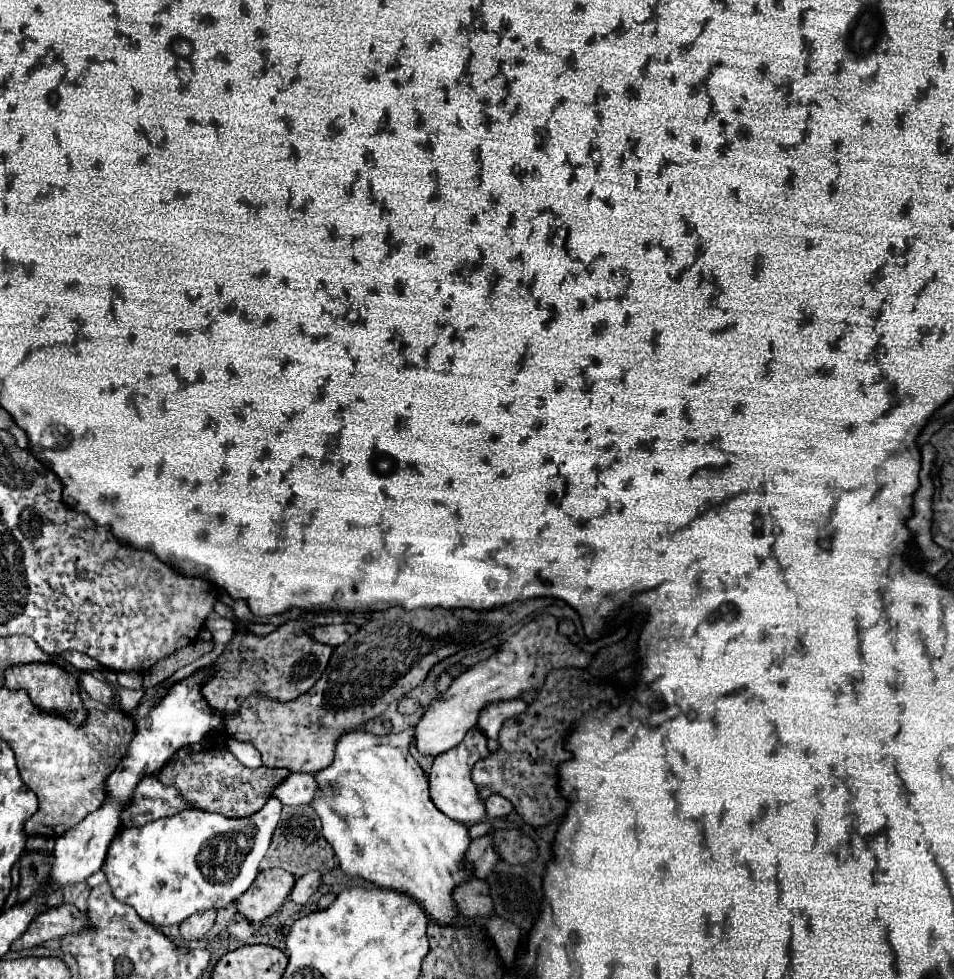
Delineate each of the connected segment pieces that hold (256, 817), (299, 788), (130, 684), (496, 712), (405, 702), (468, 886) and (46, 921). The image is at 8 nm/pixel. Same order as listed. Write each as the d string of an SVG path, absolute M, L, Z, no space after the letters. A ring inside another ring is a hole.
M269 799L263 809L249 817L225 817L219 813L187 809L143 827L123 829L111 841L101 869L105 869L105 877L115 899L131 905L145 923L157 927L179 925L193 913L227 907L249 889L259 873L259 863L269 849L273 831L281 817L281 807L283 805L279 801Z
M291 773L271 789L271 797L279 799L283 805L301 805L311 803L317 791L315 777L311 773Z
M116 671L118 683L127 689L137 690L143 687L143 676L135 671Z
M523 699L487 705L487 707L481 711L481 717L479 717L479 721L477 721L477 729L481 729L489 739L497 739L503 721L509 719L509 717L515 717L515 715L523 713L525 709L527 709L527 703L525 703Z
M409 697L402 698L398 703L398 711L403 715L410 715L420 709L420 703Z
M471 877L465 885L453 889L453 901L457 901L459 915L463 917L489 917L493 915L493 901L485 881Z
M63 903L59 907L43 911L31 925L29 929L13 941L11 951L21 951L29 949L35 945L41 945L47 939L57 939L67 933L77 933L79 929L87 927L87 915L77 911L75 905Z

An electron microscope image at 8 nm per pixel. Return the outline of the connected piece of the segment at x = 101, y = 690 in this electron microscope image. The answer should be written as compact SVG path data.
M83 673L83 675L81 675L81 683L83 683L85 691L89 693L89 697L93 697L95 701L99 701L99 703L103 703L103 705L113 705L115 693L113 693L113 689L111 689L105 681L97 679L97 677L91 675L91 673Z

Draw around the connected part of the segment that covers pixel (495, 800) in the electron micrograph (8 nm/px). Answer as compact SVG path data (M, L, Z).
M491 795L485 801L485 811L487 811L489 819L503 819L513 811L513 805L501 795Z

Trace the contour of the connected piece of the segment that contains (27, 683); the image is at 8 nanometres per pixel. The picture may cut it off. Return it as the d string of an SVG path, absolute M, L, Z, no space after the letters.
M33 663L33 665L15 665L13 669L5 671L5 687L9 689L23 689L29 693L31 701L43 709L63 715L67 721L81 725L87 717L87 711L79 697L79 685L77 679L53 663Z

